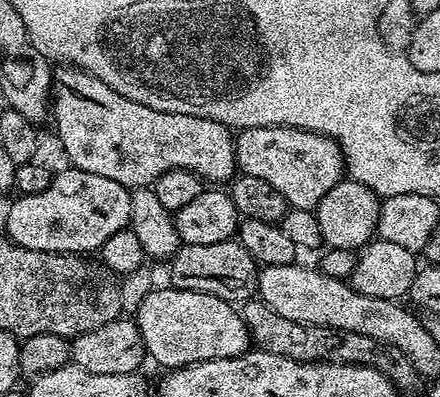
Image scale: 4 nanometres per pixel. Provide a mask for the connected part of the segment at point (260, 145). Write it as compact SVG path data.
M289 125L241 129L235 134L236 164L241 174L261 176L280 191L293 209L315 210L322 195L345 180L344 152L326 133L311 133Z

